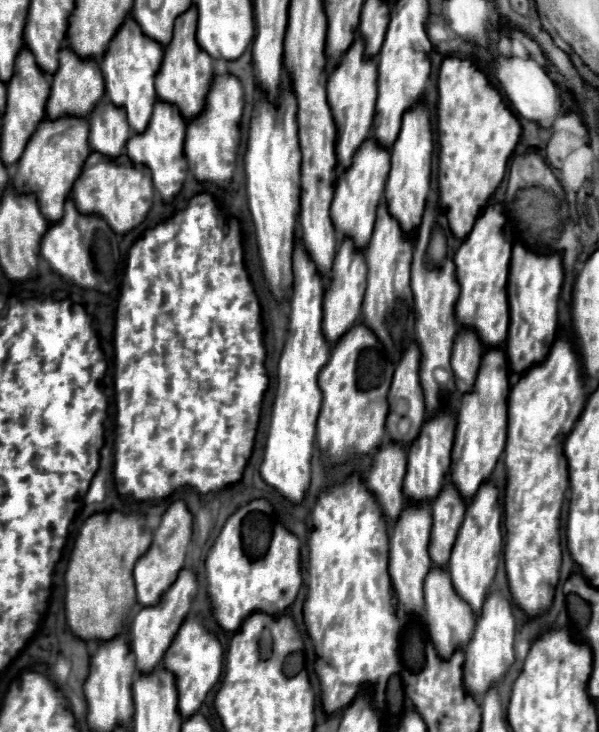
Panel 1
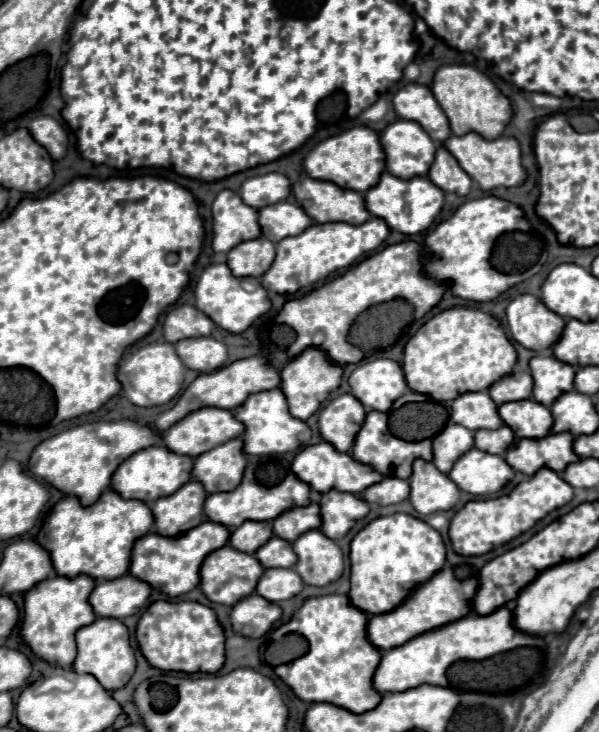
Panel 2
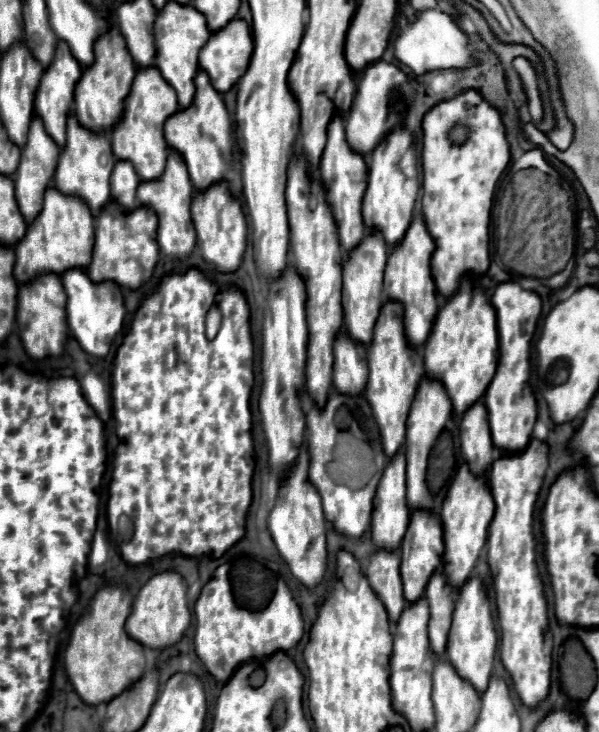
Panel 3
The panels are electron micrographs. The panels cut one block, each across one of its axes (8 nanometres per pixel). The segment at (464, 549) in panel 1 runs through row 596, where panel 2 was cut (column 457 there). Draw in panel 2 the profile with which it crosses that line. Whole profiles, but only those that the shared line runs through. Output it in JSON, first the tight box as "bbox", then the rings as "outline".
{"bbox":[448,448,514,496],"outline":[[[472,448],[454,464],[448,476],[460,490],[482,496],[498,492],[514,478],[514,470],[502,456]]]}

